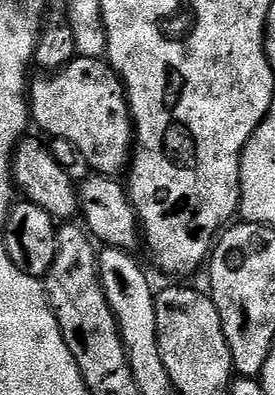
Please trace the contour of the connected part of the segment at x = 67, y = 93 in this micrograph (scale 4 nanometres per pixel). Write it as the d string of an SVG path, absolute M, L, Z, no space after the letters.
M91 56L74 58L66 68L58 68L49 80L32 81L27 92L31 120L49 135L49 138L66 140L77 148L78 157L90 164L97 174L117 174L131 160L131 149L135 144L133 117L129 114L129 98L125 94L125 86L121 77L109 67L104 59Z

